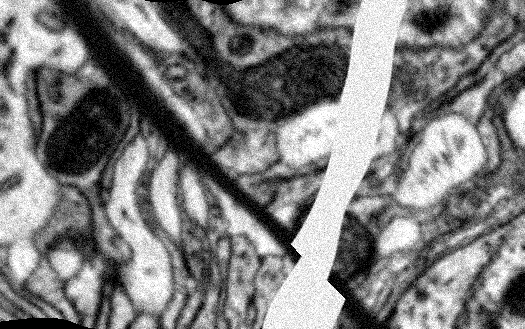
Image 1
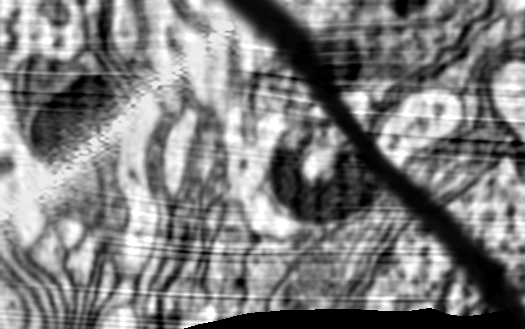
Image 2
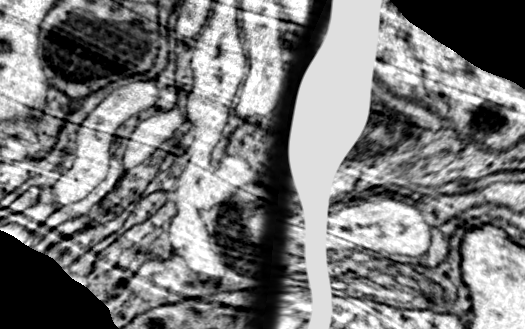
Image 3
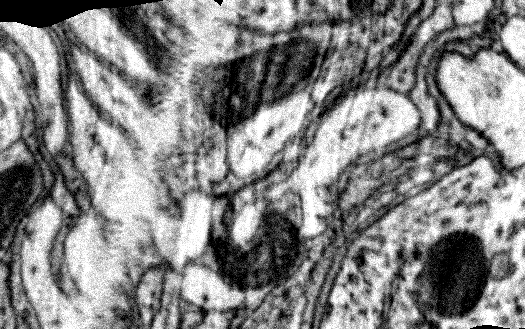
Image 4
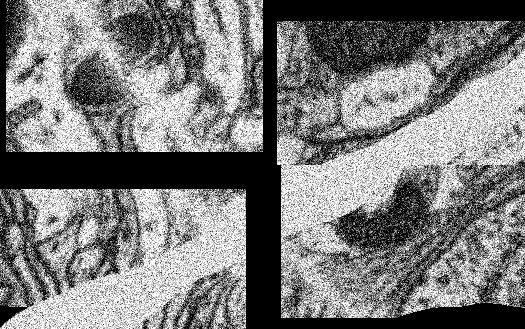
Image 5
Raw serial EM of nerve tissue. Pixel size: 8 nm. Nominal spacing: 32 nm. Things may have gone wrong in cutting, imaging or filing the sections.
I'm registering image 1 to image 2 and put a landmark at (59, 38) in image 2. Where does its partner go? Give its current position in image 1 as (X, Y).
(59, 46)

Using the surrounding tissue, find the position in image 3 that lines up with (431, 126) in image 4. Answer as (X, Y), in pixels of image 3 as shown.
(431, 259)

